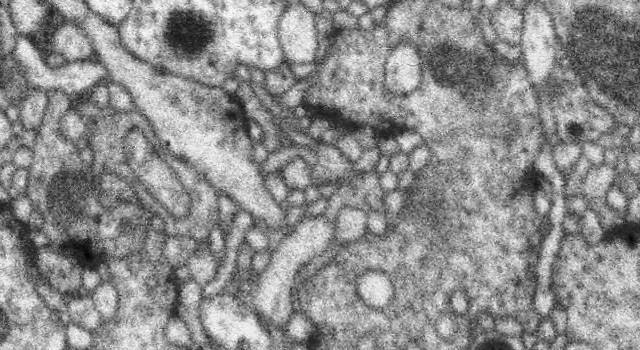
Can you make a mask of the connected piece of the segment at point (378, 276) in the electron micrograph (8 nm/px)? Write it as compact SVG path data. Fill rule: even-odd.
M382 269L368 270L356 278L356 291L371 307L384 308L390 302L393 288L390 277Z

